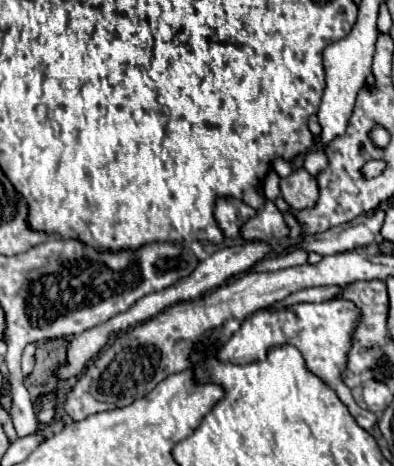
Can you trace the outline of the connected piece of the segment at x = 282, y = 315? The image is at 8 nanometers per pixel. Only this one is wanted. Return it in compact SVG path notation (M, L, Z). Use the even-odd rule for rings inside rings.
M332 299L324 303L296 303L284 309L270 307L256 313L252 321L244 321L244 325L240 327L240 333L234 333L230 341L222 345L222 349L218 351L218 357L228 363L242 365L242 363L264 359L270 347L292 343L304 355L308 369L318 377L322 377L324 381L328 381L328 385L332 385L332 389L338 393L340 401L348 407L348 411L358 421L358 425L368 431L378 421L378 417L372 411L358 407L358 403L350 395L350 389L340 379L340 369L344 369L346 365L346 353L350 349L356 323L358 323L358 309L350 301L342 301L342 299Z

